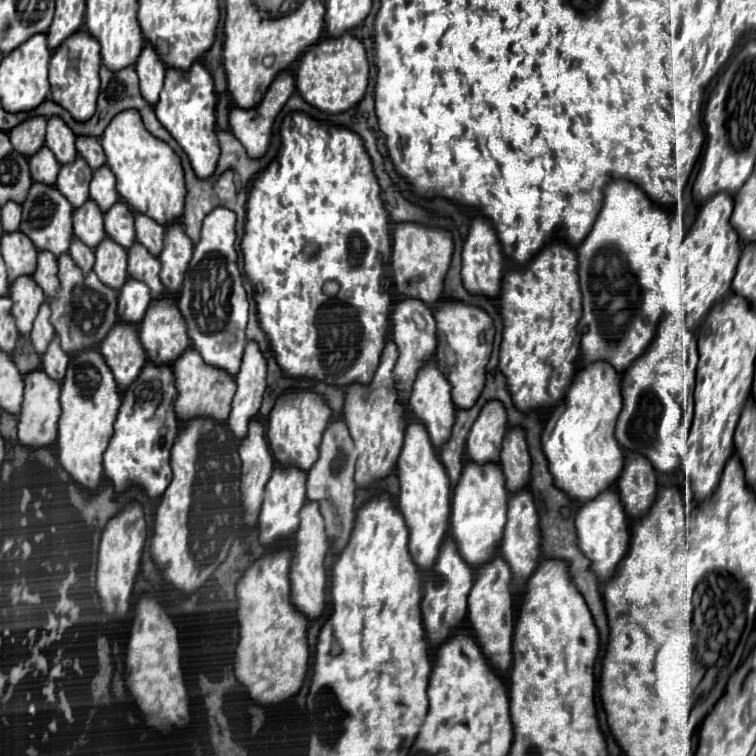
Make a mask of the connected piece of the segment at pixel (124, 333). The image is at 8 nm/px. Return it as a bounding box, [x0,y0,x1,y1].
[100,323,148,389]

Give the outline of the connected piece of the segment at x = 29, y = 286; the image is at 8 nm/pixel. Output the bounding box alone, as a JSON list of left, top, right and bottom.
[8,275,46,335]

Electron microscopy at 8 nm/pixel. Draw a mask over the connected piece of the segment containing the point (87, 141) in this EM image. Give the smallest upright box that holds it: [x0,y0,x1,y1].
[76,135,106,169]

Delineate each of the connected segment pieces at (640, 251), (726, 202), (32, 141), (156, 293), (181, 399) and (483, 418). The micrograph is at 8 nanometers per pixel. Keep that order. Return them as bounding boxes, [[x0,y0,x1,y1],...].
[[578,179,670,373],[684,191,740,329],[8,115,46,157],[128,241,164,297],[172,347,236,421],[466,401,508,463]]

